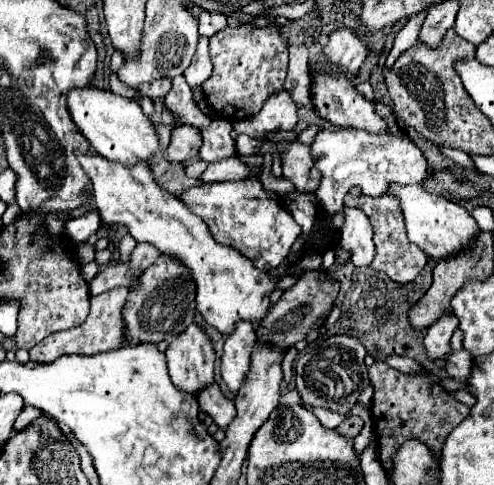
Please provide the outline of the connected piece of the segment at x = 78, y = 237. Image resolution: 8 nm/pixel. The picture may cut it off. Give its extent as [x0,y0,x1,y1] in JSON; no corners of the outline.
[65,212,101,242]

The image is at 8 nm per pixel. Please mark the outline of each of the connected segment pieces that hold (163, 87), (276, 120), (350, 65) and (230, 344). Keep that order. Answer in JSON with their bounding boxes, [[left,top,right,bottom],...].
[[139,78,171,98],[235,88,297,140],[323,28,367,76],[221,322,257,396]]

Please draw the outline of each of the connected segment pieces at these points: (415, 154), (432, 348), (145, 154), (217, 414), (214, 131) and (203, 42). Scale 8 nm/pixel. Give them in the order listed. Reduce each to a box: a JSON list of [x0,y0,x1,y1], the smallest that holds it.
[[311,130,431,224],[425,312,459,360],[67,88,159,168],[197,382,235,428],[201,120,237,162],[183,36,213,88]]

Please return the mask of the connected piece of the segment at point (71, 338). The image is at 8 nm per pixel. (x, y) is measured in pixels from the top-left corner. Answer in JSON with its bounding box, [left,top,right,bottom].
[31,286,129,362]

